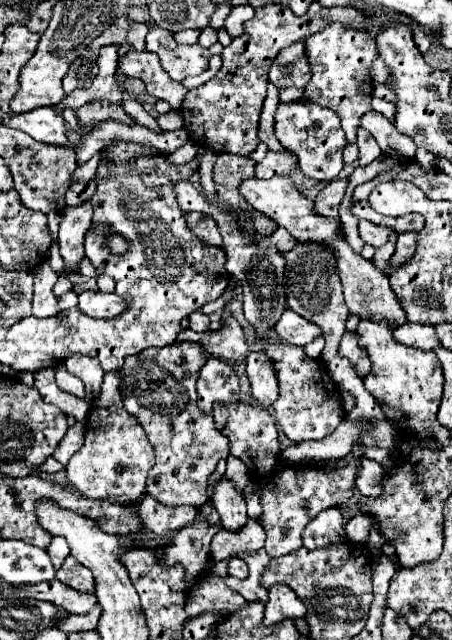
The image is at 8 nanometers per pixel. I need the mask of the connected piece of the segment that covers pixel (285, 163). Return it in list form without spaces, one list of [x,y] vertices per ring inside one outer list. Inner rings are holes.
[[[267,152],[267,156],[255,166],[255,176],[269,180],[271,176],[291,176],[299,168],[299,162],[291,152]]]

